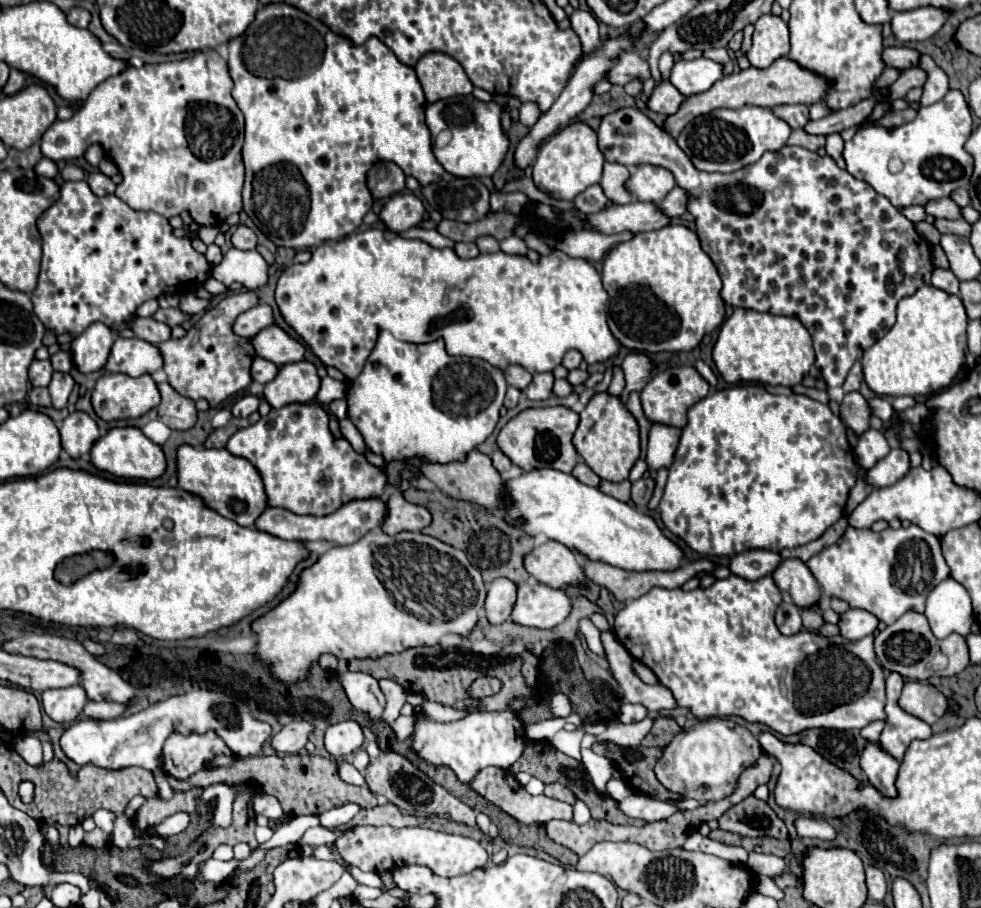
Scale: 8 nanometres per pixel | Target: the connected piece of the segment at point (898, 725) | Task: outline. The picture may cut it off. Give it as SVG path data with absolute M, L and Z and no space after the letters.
M891 672L887 676L887 704L885 704L885 728L881 732L879 742L883 744L883 748L887 748L887 752L891 752L891 756L895 756L897 760L903 758L903 752L907 750L907 744L915 738L927 738L933 734L931 726L911 714L907 714L901 706L899 706L899 696L903 690L905 680L897 674Z

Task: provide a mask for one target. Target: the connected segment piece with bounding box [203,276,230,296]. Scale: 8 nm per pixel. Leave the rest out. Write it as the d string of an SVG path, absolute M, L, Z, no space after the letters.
M210 276L203 284L203 287L213 295L222 295L228 293L230 289L220 283L219 281L215 280L213 276Z

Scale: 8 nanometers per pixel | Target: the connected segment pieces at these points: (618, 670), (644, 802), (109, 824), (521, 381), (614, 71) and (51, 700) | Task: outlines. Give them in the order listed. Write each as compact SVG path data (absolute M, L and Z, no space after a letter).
M603 630L601 642L603 642L605 654L607 654L609 670L619 684L619 691L623 700L632 704L641 704L651 712L677 706L667 688L663 688L661 684L649 686L637 676L637 672L633 668L631 654L623 648L623 644L617 640L617 636L613 632Z
M633 794L633 796L625 798L623 802L619 802L617 806L629 818L641 818L645 822L663 820L663 818L669 818L671 814L677 812L675 806L661 802L661 800L655 800L651 796L645 796L645 794Z
M99 810L99 812L93 814L93 820L95 820L97 828L101 828L101 830L105 830L105 832L113 832L115 818L117 818L117 814L113 814L113 812L109 812L109 810Z
M517 364L507 366L505 378L507 378L507 384L511 384L511 386L515 386L519 390L523 390L531 382L531 374L523 366L517 366Z
M623 52L617 58L617 62L605 72L605 80L609 80L611 84L619 84L619 86L625 86L633 78L647 80L649 76L651 74L649 74L647 60L643 60L637 52Z
M75 684L67 688L45 690L41 694L41 702L47 716L53 718L55 722L73 722L81 714L87 696L85 690L79 684Z

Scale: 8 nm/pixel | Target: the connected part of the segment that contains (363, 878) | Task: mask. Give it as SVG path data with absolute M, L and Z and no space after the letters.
M347 868L347 870L353 874L353 878L355 878L357 882L361 882L361 884L365 884L365 886L379 888L381 892L385 892L385 882L381 880L379 874L375 874L375 872L359 872L357 868Z

